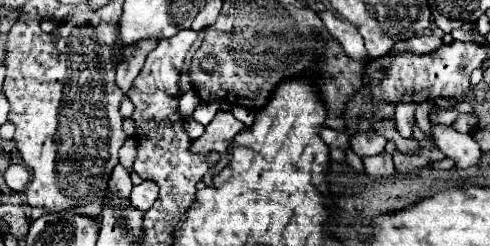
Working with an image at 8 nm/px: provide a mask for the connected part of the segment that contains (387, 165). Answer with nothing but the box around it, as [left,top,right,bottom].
[363,151,393,179]

